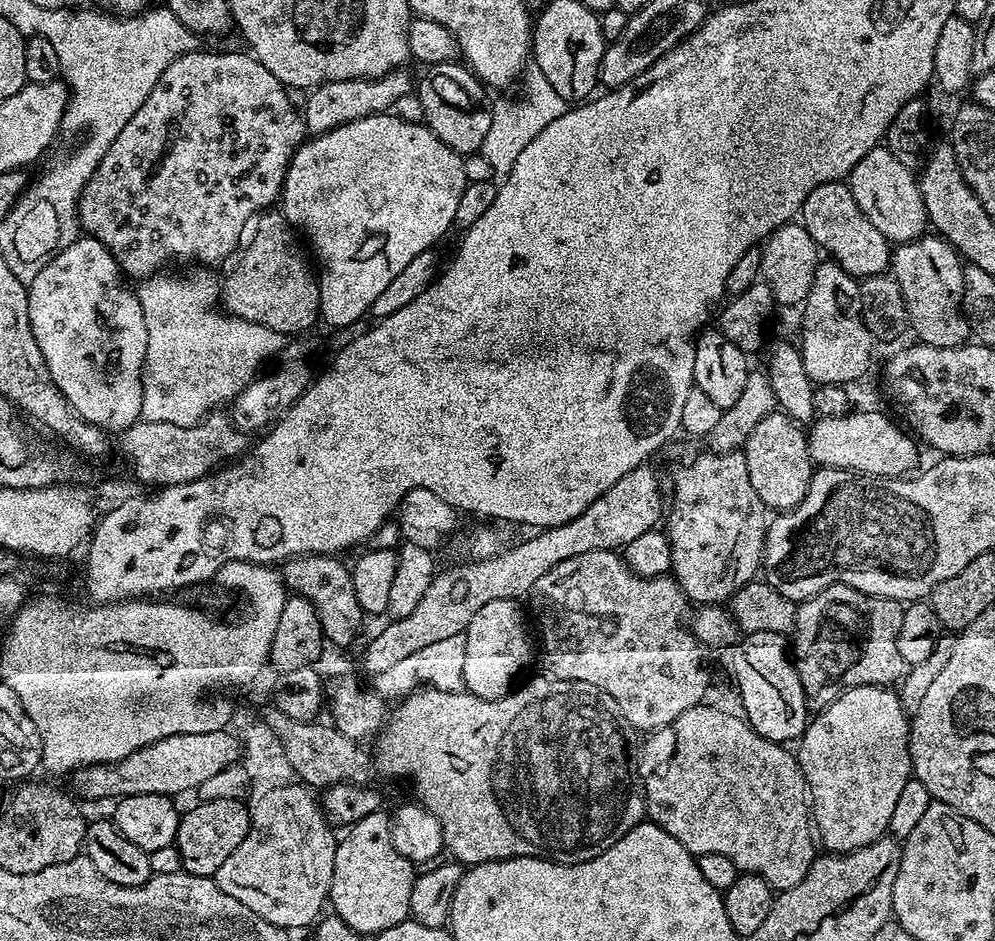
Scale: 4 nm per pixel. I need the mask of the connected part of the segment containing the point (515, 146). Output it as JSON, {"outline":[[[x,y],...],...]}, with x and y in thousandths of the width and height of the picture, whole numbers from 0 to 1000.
{"outline":[[[538,70],[528,71],[525,78],[525,90],[527,89],[527,111],[502,111],[494,117],[494,133],[492,142],[488,142],[487,149],[482,156],[481,165],[486,166],[497,186],[503,189],[510,188],[511,183],[521,172],[521,164],[557,130],[557,125],[565,125],[569,117],[569,107],[559,99],[557,91],[549,87],[549,79]]]}

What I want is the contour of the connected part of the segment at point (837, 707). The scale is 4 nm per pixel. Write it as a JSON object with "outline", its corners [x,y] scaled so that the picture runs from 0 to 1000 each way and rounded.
{"outline":[[[862,729],[847,735],[843,742],[813,764],[808,781],[802,787],[802,807],[808,831],[814,843],[814,866],[822,893],[833,906],[857,905],[877,897],[892,884],[894,864],[903,852],[907,835],[917,825],[917,807],[913,800],[914,762],[905,749],[905,741],[895,730]]]}

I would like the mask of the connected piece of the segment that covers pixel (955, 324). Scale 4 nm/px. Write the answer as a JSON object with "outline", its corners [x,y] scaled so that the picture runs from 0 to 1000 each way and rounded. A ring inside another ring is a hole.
{"outline":[[[930,249],[924,255],[899,260],[894,272],[894,289],[907,308],[907,317],[913,330],[913,342],[916,352],[921,352],[920,360],[924,365],[944,370],[961,370],[974,360],[973,343],[965,328],[969,307],[969,281],[961,265],[952,255],[941,249]]]}

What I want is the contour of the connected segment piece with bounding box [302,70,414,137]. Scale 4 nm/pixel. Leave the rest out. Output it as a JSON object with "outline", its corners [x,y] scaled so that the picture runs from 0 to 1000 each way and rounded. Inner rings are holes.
{"outline":[[[399,74],[378,85],[341,85],[331,89],[321,89],[309,99],[310,107],[304,111],[307,137],[315,146],[326,145],[329,140],[352,130],[360,130],[369,123],[379,122],[380,117],[390,117],[410,97],[415,97],[416,85],[409,81],[409,75]]]}

